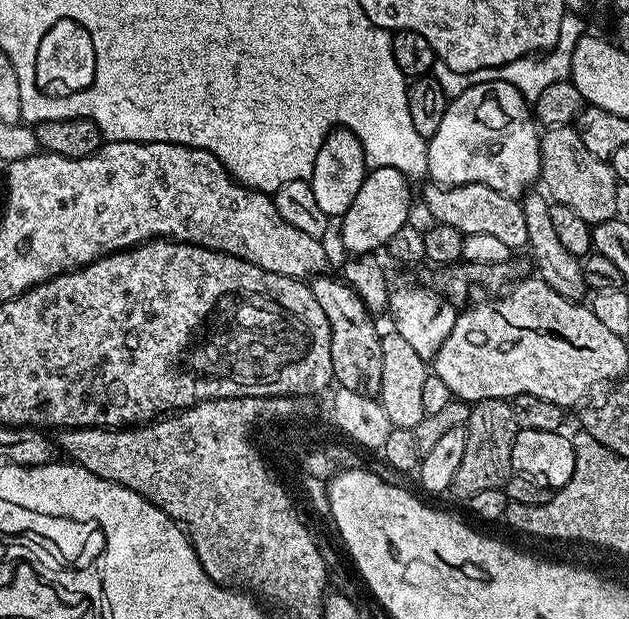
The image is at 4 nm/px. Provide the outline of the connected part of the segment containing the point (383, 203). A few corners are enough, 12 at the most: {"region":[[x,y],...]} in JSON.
{"region":[[368,170],[340,218],[351,255],[372,254],[407,224],[411,183]]}

